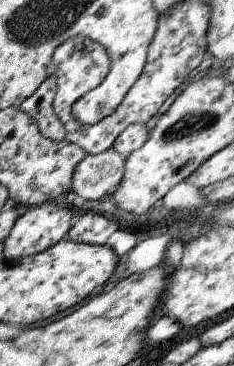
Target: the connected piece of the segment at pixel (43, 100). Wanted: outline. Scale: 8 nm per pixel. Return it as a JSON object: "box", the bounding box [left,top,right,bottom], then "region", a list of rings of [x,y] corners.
{"box":[20,69,69,142],"region":[[[52,69],[48,80],[20,108],[36,118],[44,136],[62,142],[66,140],[69,129],[56,110],[58,91],[59,76]]]}

